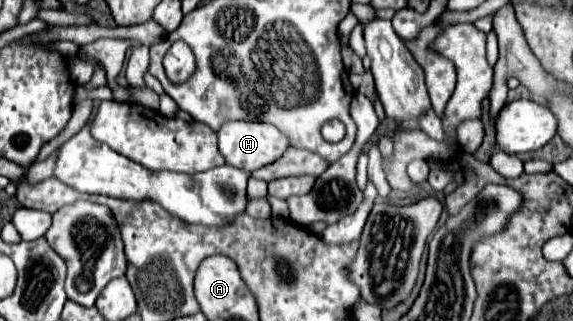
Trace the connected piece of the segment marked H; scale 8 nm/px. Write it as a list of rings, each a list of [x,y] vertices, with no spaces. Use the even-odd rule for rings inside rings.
[[[225,121],[217,131],[217,139],[219,139],[219,151],[225,157],[225,161],[249,173],[267,163],[273,163],[273,159],[279,159],[285,147],[289,147],[289,141],[285,139],[285,135],[281,135],[281,131],[275,125],[267,125],[267,123]]]

